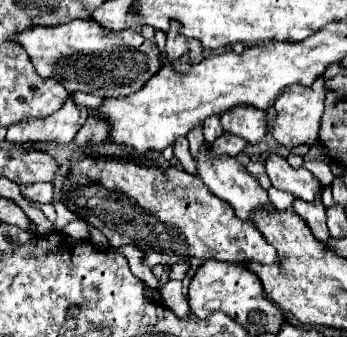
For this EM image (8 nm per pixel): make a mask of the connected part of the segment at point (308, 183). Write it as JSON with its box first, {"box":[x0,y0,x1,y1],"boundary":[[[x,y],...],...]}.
{"box":[266,155,324,201],"boundary":[[[278,155],[266,159],[266,171],[276,189],[288,191],[302,201],[314,201],[316,193],[322,193],[324,189],[324,185],[308,169],[294,169],[288,165],[286,159]]]}

